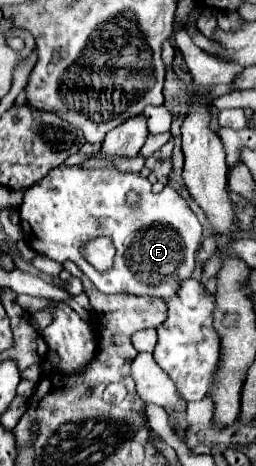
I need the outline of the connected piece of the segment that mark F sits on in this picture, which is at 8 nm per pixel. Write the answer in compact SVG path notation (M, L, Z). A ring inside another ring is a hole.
M58 166L50 170L46 178L36 182L24 192L24 200L18 208L20 212L20 228L24 240L32 250L44 254L56 262L72 260L80 266L80 270L92 280L92 284L104 294L134 294L134 296L156 296L168 300L176 294L180 282L192 276L196 266L196 252L202 242L202 226L196 214L190 210L188 202L170 186L164 186L162 192L154 194L148 178L140 174L122 174L116 168L82 168L82 166ZM128 192L136 192L140 202L130 206L126 202ZM108 236L114 242L116 256L114 264L106 272L94 270L94 266L82 258L84 244L92 238Z

